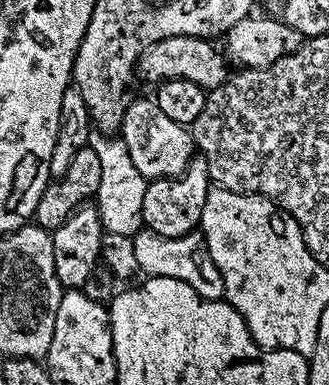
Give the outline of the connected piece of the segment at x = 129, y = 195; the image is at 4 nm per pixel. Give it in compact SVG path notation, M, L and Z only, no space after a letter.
M97 132L92 135L91 145L99 156L99 165L103 172L95 195L101 229L105 234L132 238L143 229L141 213L147 179L139 172L139 168L135 168L135 163L127 152L127 144L120 136L106 136Z

